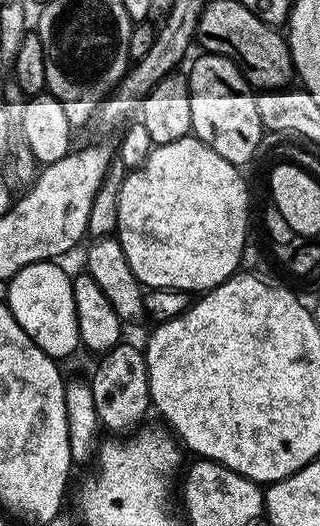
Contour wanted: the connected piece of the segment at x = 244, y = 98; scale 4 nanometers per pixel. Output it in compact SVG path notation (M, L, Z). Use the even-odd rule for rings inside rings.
M207 52L199 56L201 58L193 64L192 71L187 71L186 74L190 88L192 134L214 148L214 152L218 152L222 160L244 168L255 156L256 149L260 146L260 134L262 135L256 94L244 79L244 73L229 58Z

